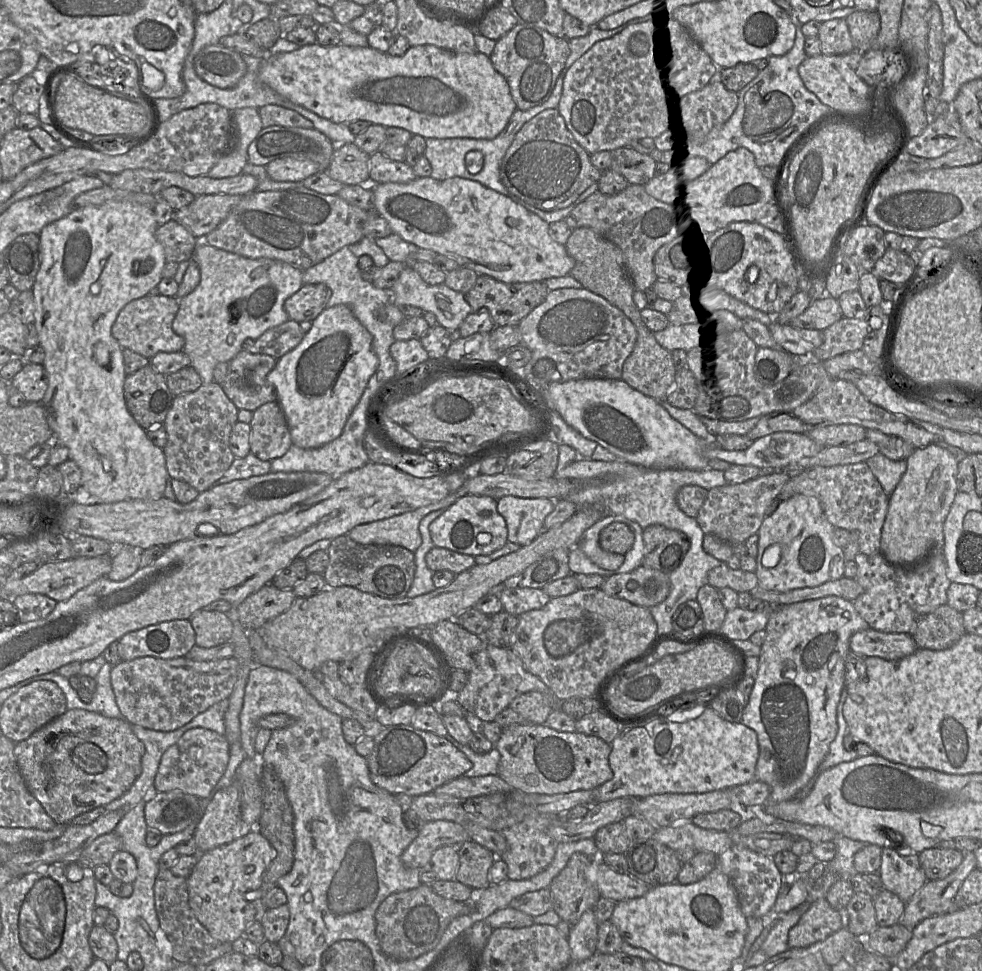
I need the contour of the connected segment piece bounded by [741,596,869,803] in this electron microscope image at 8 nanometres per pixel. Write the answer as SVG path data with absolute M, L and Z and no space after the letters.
M826 596L772 608L765 628L766 638L761 645L757 677L741 719L741 723L754 730L758 737L759 757L756 764L755 779L769 785L770 796L767 803L780 803L793 799L807 785L816 773L818 766L827 756L830 744L835 739L838 731L837 706L844 687L845 659L850 651L849 641L854 633L867 628L869 628L868 623L857 612L854 603L838 596Z

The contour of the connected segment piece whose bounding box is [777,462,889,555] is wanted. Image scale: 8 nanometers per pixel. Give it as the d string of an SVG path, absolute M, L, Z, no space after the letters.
M866 462L831 467L816 466L803 470L789 478L777 499L784 501L796 494L816 497L833 527L857 531L861 553L881 553L880 537L888 510L889 496Z

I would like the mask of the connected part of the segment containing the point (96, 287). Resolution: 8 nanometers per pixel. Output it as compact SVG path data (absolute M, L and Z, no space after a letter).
M107 201L101 205L78 207L65 217L46 225L40 232L40 268L32 288L35 302L35 321L40 346L45 351L43 366L48 376L48 389L41 404L47 412L47 420L54 432L54 444L61 444L69 449L69 459L76 462L82 471L81 492L78 498L86 498L86 504L113 503L124 500L158 500L164 497L167 480L170 478L166 458L162 448L154 445L143 429L129 412L124 397L126 373L123 362L123 348L113 337L111 331L119 312L132 300L154 293L162 277L166 264L163 245L156 238L158 223L153 209L130 201Z

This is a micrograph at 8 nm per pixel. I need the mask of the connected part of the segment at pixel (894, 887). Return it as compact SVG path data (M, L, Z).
M893 847L882 848L878 874L883 889L896 894L907 903L927 882L918 854L898 852Z

